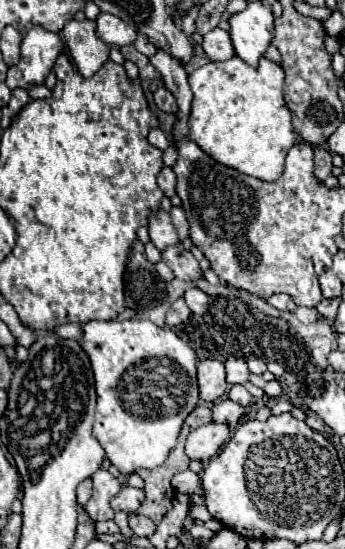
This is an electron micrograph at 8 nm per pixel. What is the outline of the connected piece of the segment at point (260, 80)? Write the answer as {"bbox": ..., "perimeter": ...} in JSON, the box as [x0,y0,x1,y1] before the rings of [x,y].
{"bbox":[188,55,296,181],"perimeter":[[[234,55],[228,61],[210,61],[198,67],[188,75],[188,83],[194,93],[192,111],[188,117],[190,139],[198,143],[200,149],[206,151],[212,159],[226,167],[232,167],[262,181],[276,181],[284,171],[284,159],[288,149],[296,143],[296,135],[290,123],[290,111],[282,93],[284,69],[266,57],[260,59],[258,67],[250,67]]]}

